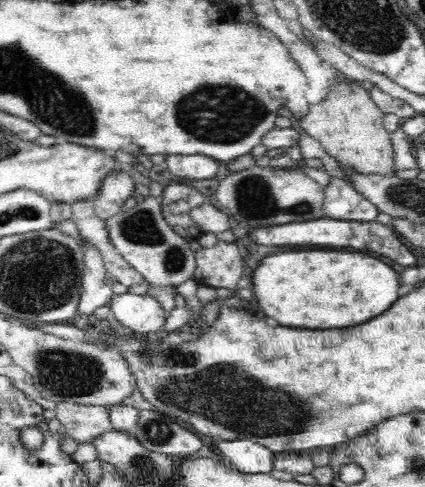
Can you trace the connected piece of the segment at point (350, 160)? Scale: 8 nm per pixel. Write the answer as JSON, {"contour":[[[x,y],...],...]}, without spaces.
{"contour":[[[339,81],[327,94],[327,100],[313,106],[300,118],[302,128],[318,140],[325,152],[359,175],[391,175],[394,170],[394,148],[390,132],[383,122],[384,112],[371,99],[370,92],[356,81]]]}

